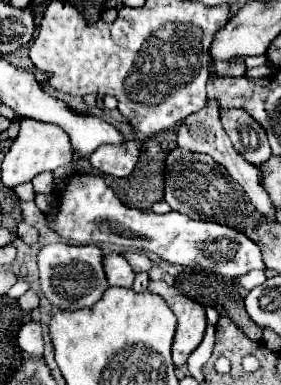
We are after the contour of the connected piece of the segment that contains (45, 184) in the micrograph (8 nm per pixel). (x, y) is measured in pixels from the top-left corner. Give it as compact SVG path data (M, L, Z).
M39 173L33 181L33 189L35 193L45 193L45 195L51 195L53 193L53 175L51 173Z

